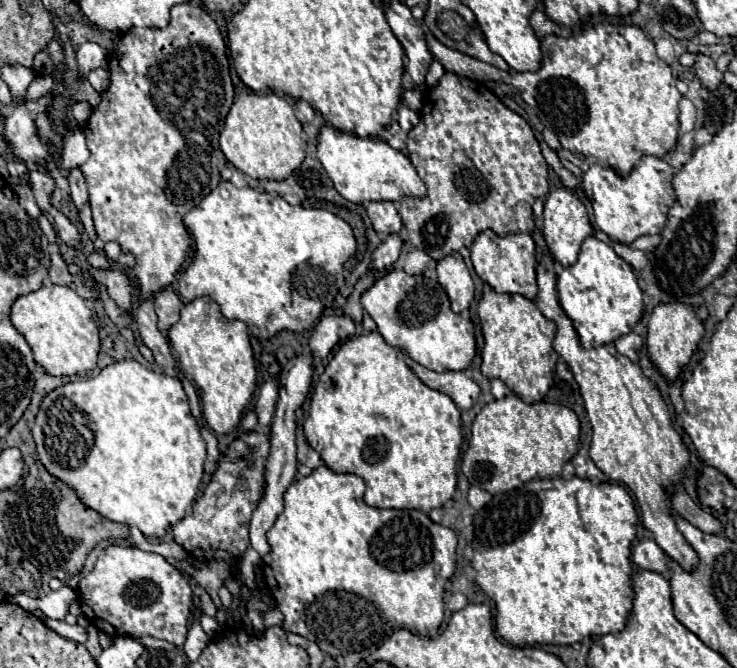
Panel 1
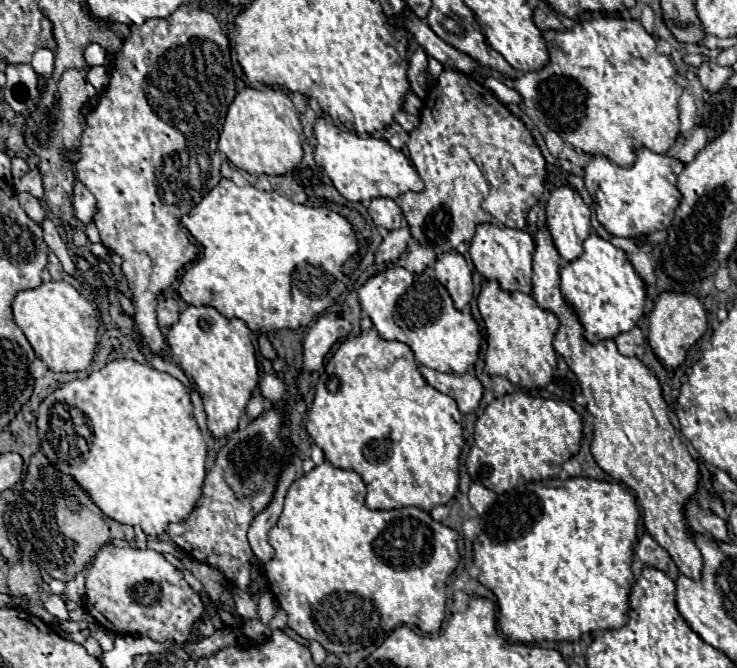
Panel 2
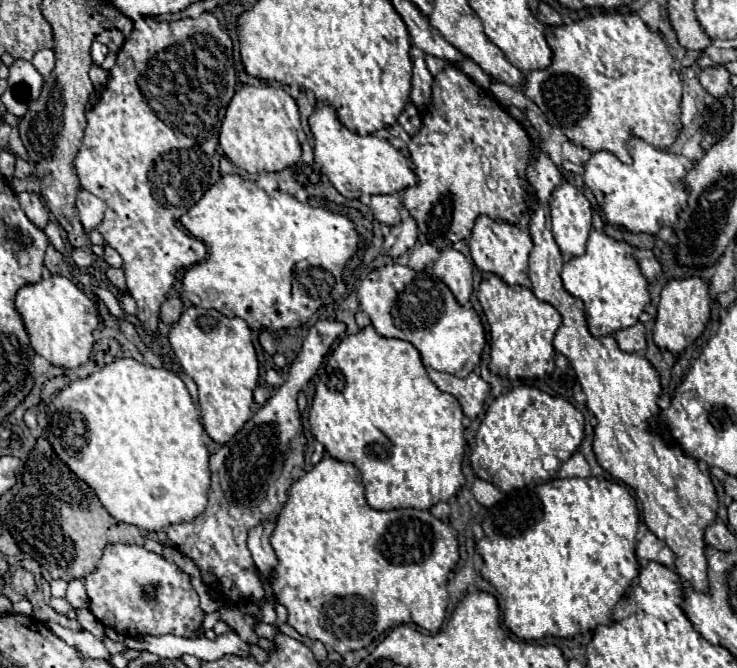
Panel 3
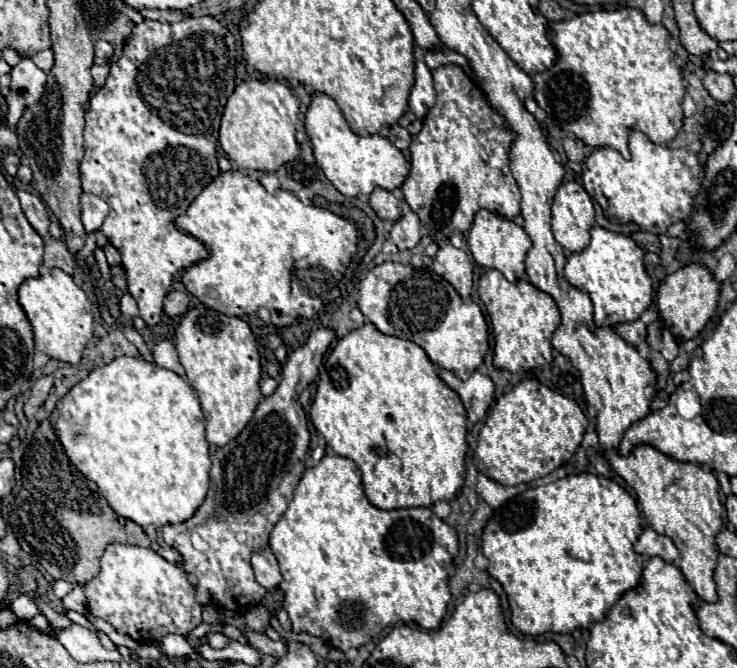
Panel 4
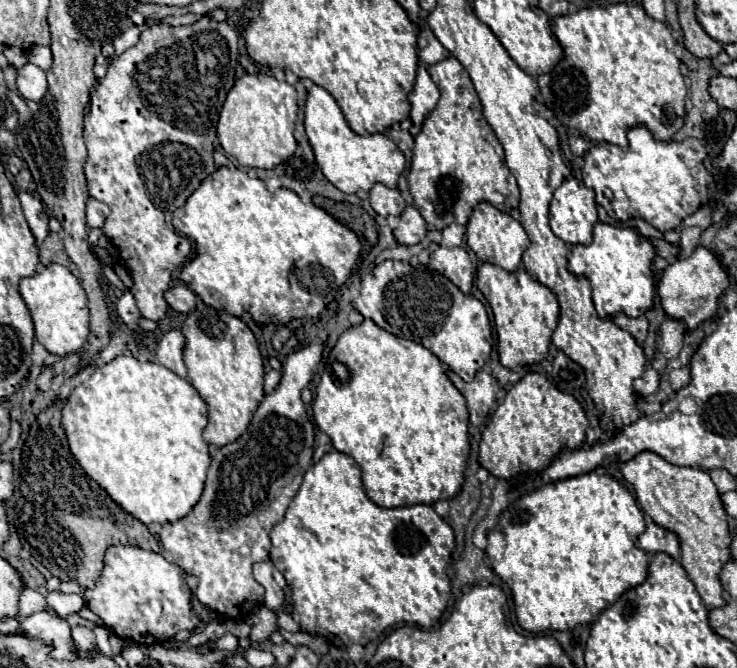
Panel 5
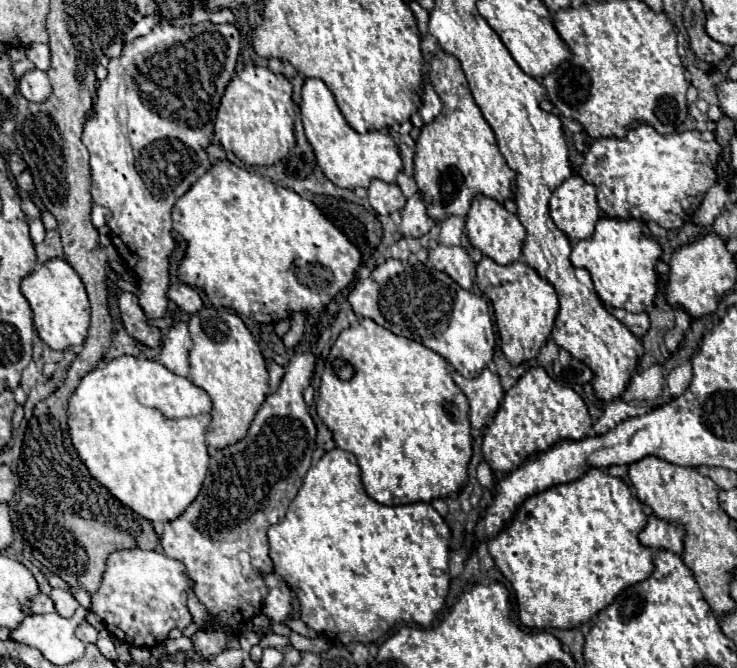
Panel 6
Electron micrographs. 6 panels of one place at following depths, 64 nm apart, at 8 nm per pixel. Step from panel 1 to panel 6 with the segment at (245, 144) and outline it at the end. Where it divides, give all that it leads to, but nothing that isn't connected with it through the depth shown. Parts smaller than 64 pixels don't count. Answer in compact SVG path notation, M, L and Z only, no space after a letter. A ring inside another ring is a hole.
M248 66L240 74L232 78L224 92L224 100L220 102L214 136L220 140L226 152L232 152L246 166L274 166L282 158L290 154L294 148L294 100L292 100L292 84L282 74L272 74L262 66Z

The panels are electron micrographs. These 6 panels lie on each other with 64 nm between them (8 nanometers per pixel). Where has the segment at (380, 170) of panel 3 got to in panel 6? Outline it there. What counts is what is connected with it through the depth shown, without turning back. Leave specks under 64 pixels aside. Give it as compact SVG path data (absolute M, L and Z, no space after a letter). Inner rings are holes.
M308 78L304 82L300 112L302 112L306 138L316 154L316 162L330 182L346 190L354 190L358 186L368 188L370 182L376 178L388 184L396 182L396 176L402 172L402 158L394 140L378 130L368 134L358 134L356 130L352 130L344 120L332 92L326 88L322 80Z

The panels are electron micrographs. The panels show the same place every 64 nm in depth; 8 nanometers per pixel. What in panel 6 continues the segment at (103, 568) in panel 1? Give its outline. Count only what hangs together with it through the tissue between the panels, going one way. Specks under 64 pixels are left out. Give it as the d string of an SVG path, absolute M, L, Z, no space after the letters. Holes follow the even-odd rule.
M140 548L112 552L106 560L106 572L102 576L100 588L90 596L90 610L104 620L108 632L114 638L126 644L154 648L166 642L172 628L184 630L188 624L192 624L192 614L186 606L186 568L178 560L158 552Z

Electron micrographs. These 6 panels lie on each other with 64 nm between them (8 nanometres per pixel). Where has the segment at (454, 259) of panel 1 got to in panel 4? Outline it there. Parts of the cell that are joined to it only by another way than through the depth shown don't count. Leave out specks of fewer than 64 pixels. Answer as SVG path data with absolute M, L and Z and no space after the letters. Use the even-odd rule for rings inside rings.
M450 244L442 246L436 254L436 258L433 259L432 270L438 276L442 276L446 282L450 282L462 300L468 300L468 296L472 292L474 266L464 250L454 248Z

